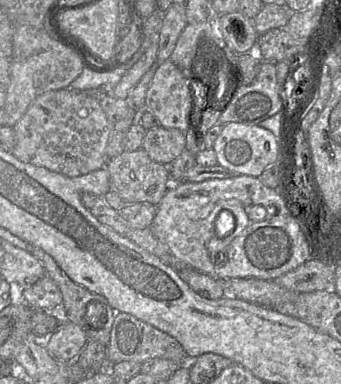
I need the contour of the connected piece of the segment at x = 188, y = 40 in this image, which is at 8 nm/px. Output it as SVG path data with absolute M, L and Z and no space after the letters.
M220 16L209 22L188 23L177 40L170 60L181 69L191 70L195 50L199 48L203 38L205 41L214 41L219 48L226 47L220 29Z

